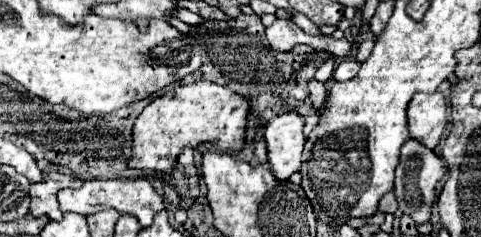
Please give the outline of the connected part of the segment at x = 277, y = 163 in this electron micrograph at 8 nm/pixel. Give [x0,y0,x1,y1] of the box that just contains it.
[266,112,304,180]

